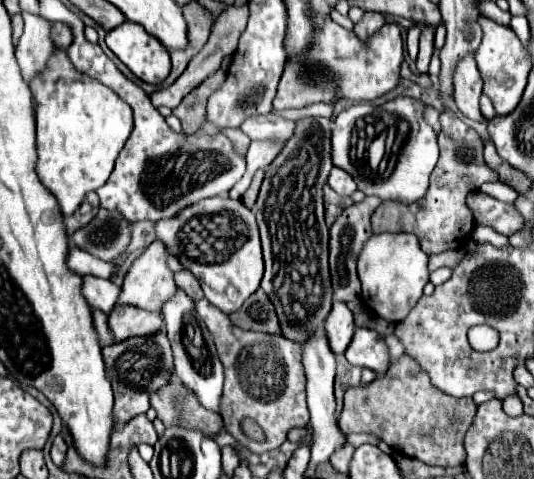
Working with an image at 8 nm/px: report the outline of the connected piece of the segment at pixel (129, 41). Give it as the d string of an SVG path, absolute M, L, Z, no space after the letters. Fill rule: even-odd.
M125 21L111 29L105 43L131 69L131 73L145 83L159 85L171 71L171 59L165 45L137 23Z

